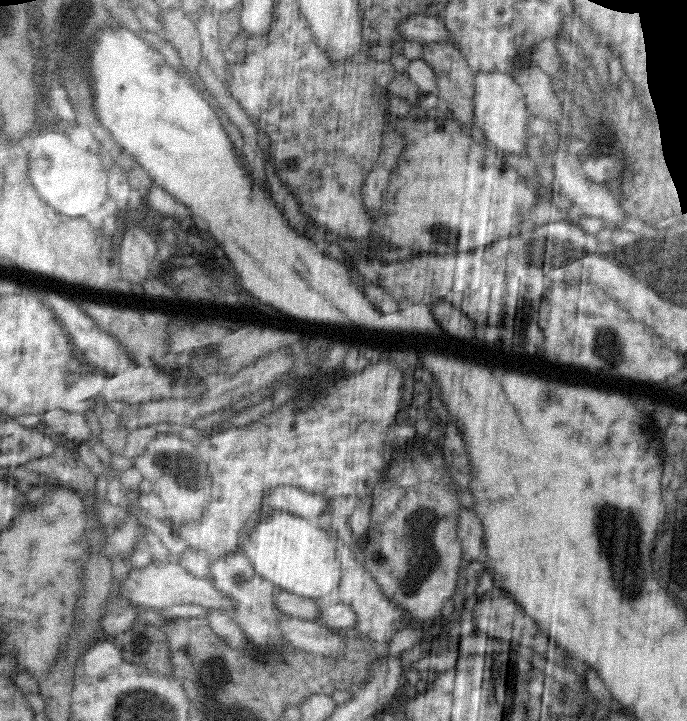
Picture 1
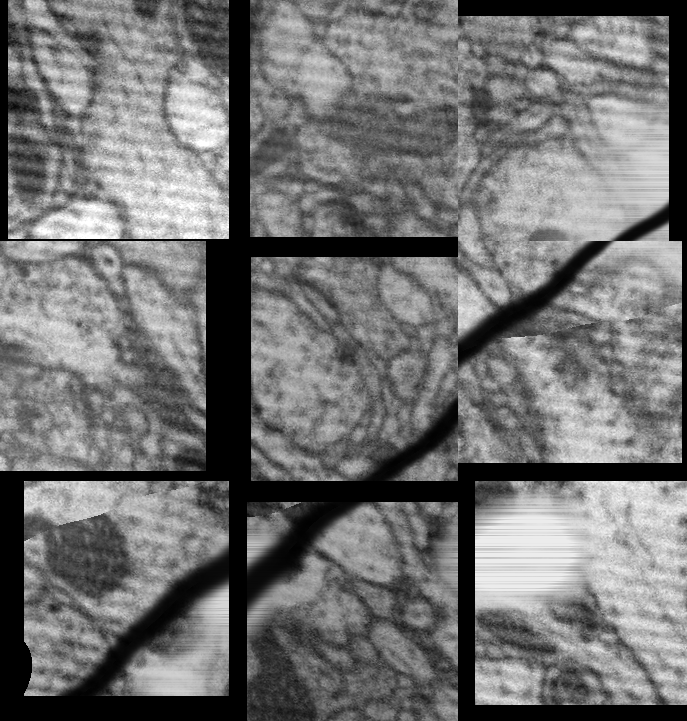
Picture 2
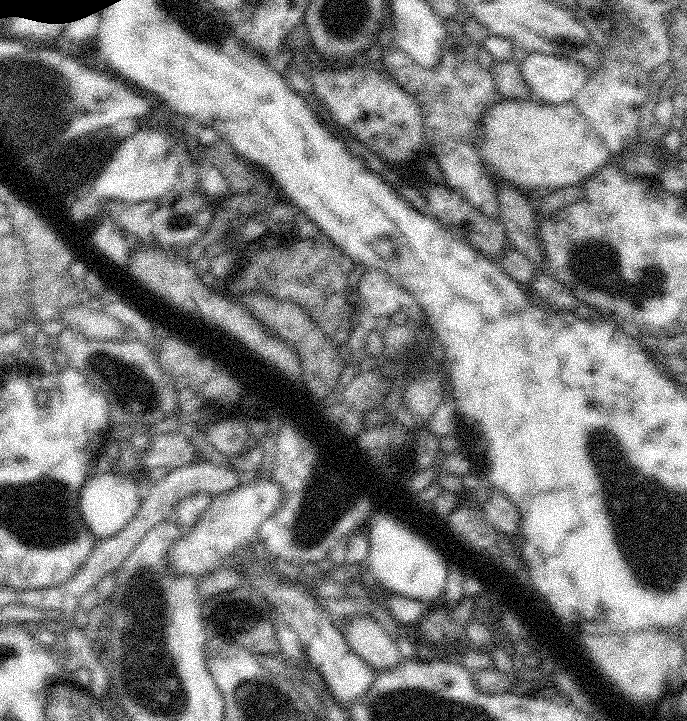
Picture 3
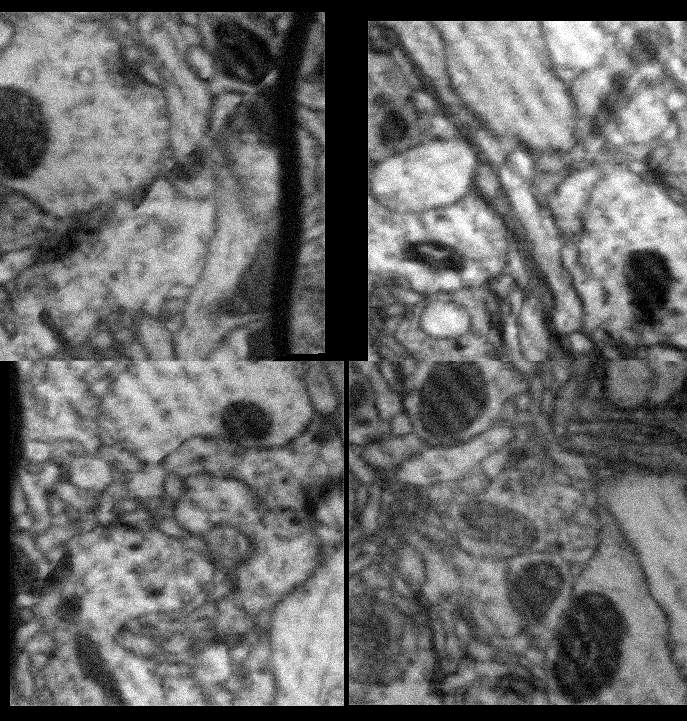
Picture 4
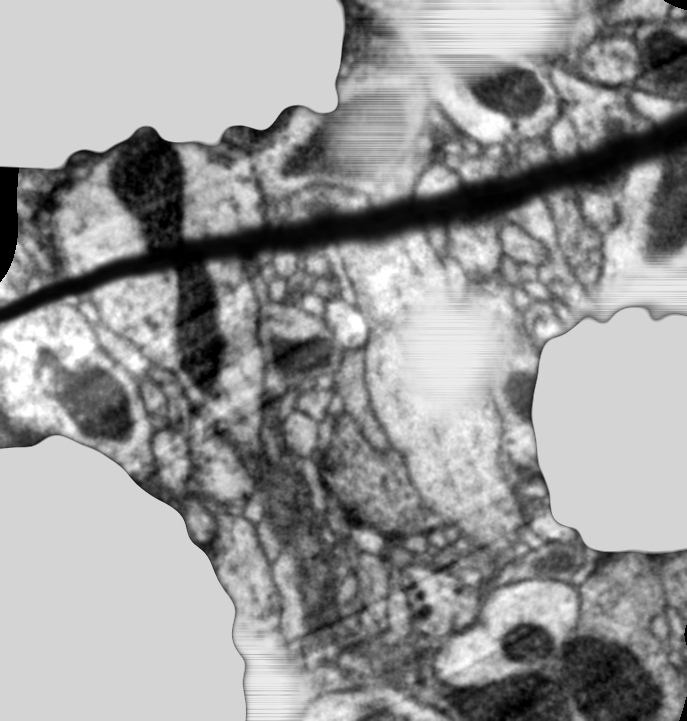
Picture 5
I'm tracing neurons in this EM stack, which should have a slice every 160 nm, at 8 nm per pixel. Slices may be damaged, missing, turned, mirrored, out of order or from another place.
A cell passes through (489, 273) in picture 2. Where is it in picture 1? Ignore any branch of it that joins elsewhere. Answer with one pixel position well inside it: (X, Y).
(456, 325)

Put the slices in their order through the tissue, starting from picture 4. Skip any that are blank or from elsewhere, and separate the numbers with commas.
4, 2, 1, 3, 5

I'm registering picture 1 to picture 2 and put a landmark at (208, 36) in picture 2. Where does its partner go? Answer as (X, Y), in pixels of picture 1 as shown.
(74, 95)

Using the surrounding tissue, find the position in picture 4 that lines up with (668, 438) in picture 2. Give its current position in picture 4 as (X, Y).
(336, 690)

